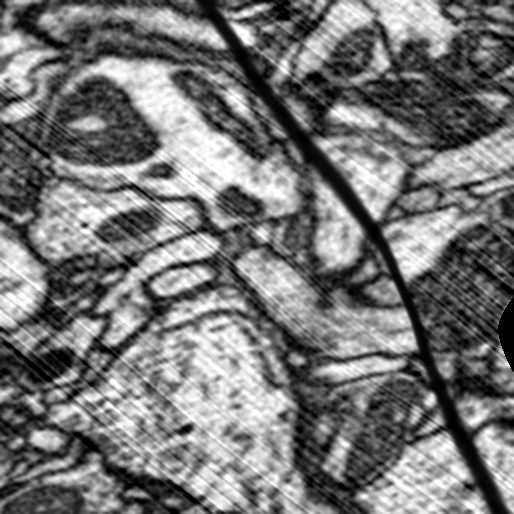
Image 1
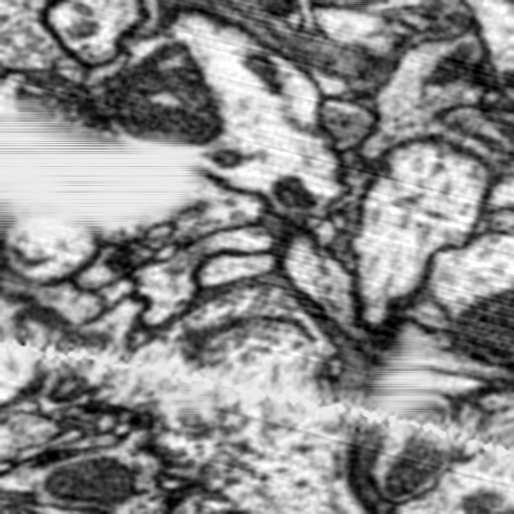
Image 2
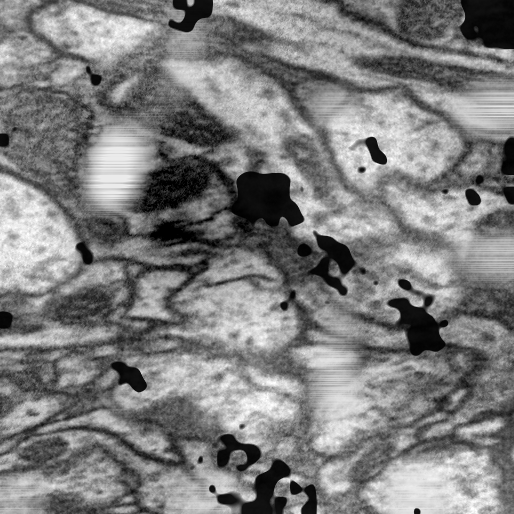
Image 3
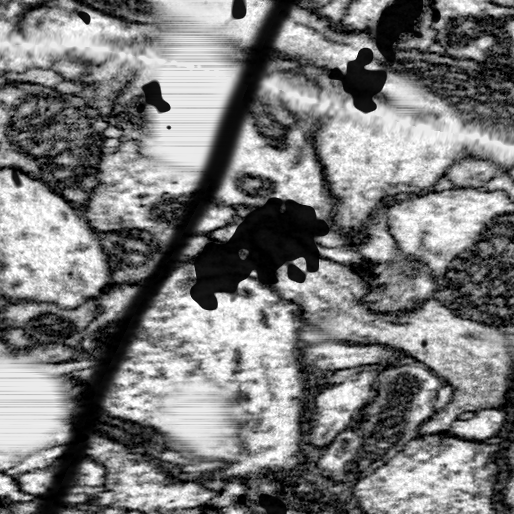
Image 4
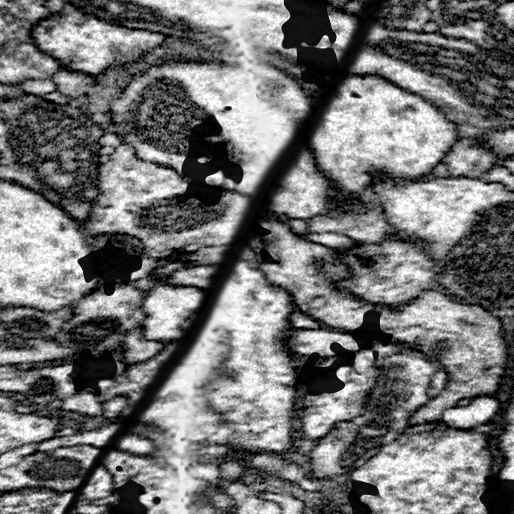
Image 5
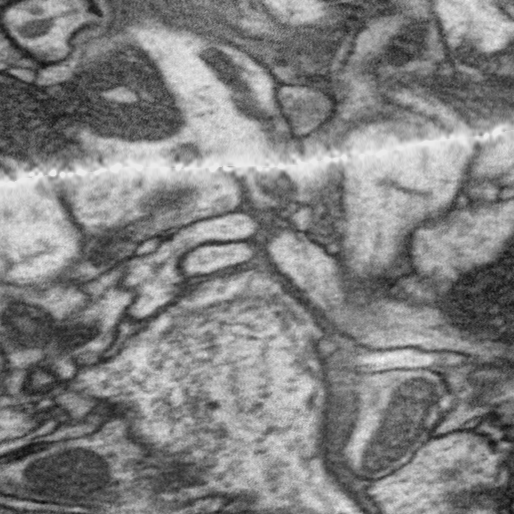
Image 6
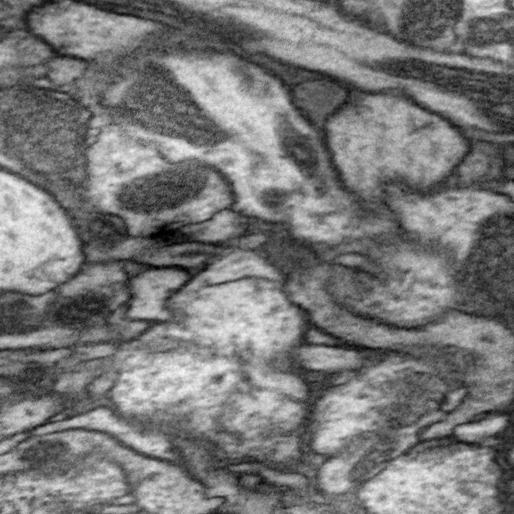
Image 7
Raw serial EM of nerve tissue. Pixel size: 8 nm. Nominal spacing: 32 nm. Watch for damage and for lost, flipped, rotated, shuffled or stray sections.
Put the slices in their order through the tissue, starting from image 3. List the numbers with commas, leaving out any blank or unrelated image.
3, 7, 5, 4, 1, 6, 2

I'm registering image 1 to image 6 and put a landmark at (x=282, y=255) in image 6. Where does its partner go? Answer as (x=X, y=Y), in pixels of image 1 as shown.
(x=247, y=272)

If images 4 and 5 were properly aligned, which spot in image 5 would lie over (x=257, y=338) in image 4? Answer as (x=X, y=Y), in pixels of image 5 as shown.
(x=247, y=325)

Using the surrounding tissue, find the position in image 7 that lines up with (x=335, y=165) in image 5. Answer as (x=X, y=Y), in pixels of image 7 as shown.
(x=357, y=187)

